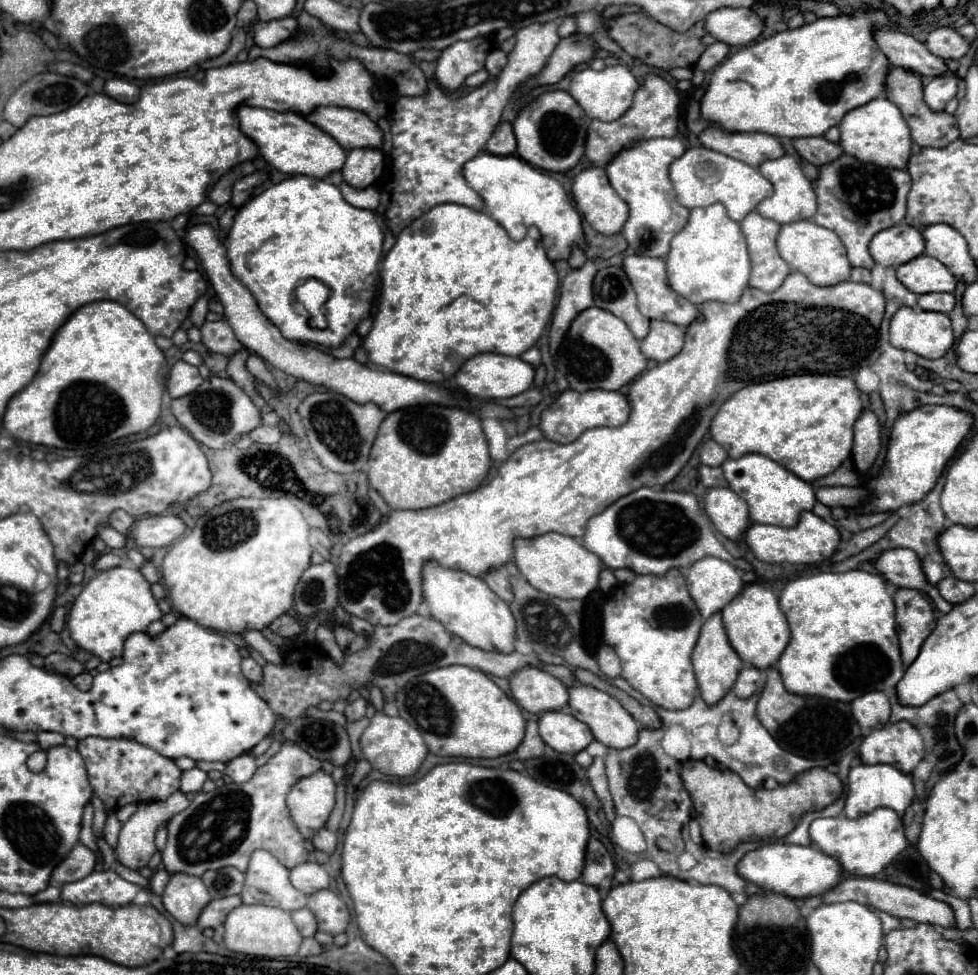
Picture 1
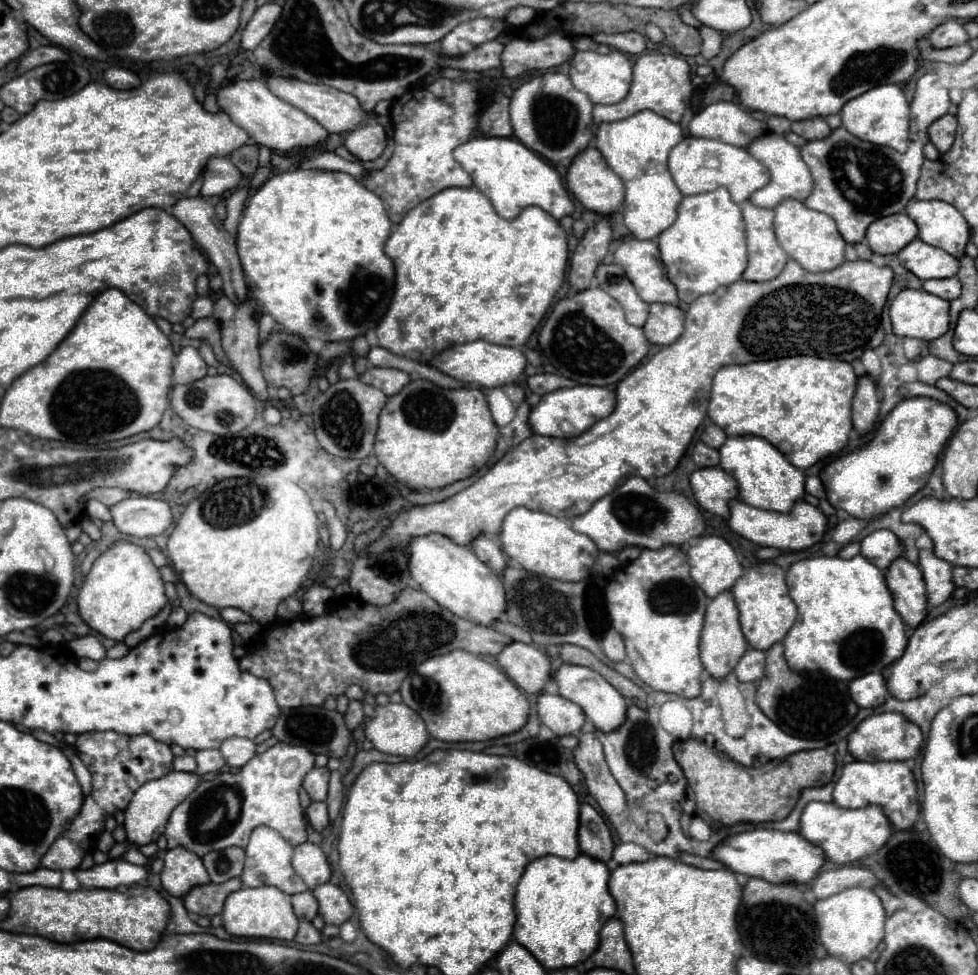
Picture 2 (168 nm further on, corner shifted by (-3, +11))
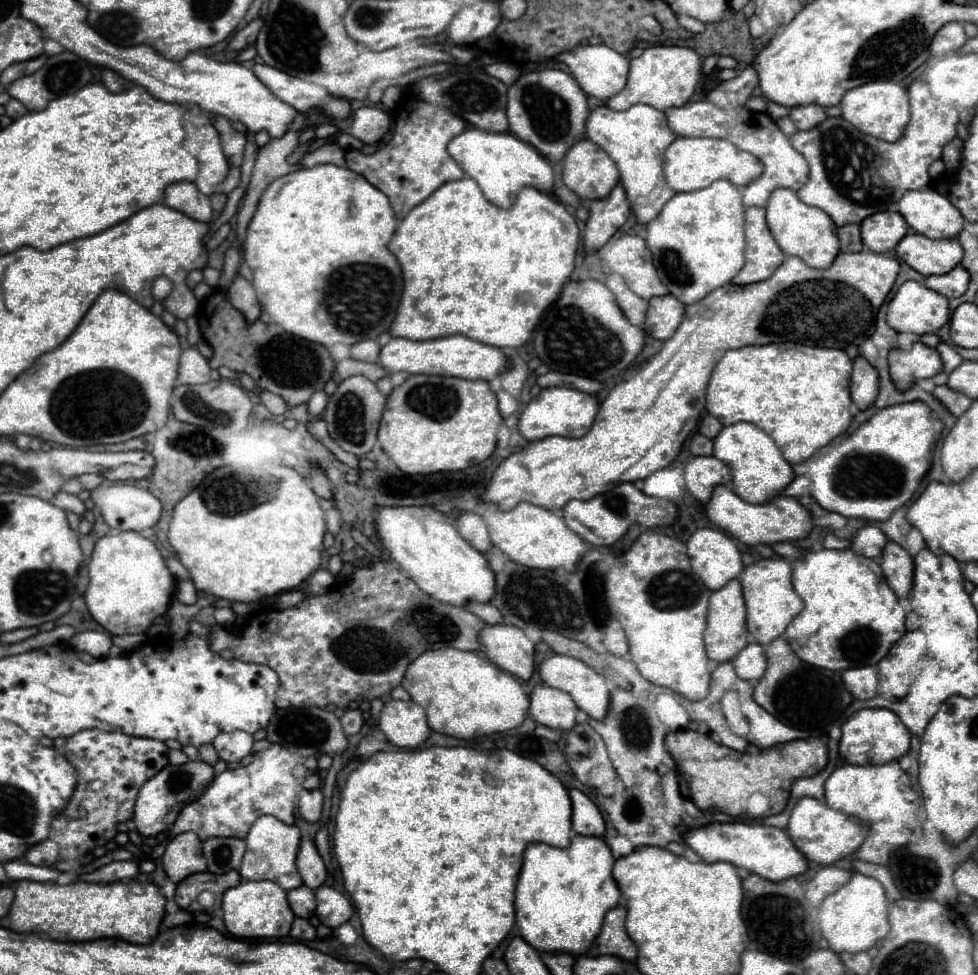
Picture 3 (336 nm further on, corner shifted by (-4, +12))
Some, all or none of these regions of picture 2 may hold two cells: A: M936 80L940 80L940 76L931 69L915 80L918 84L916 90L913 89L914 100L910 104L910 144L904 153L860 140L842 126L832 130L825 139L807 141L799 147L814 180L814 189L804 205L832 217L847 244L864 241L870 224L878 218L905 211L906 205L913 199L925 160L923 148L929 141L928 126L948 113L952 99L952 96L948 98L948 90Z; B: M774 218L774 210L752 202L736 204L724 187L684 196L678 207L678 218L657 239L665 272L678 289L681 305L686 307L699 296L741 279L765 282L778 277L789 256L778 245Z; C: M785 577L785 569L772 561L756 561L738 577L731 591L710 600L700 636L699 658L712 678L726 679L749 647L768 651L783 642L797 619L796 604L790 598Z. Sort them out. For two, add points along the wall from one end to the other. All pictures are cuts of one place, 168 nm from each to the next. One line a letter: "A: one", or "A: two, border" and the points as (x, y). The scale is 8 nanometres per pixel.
A: one
B: two, border (744, 202), (741, 206), (741, 215), (745, 225), (747, 263), (743, 270), (742, 278)
C: two, border (731, 590), (737, 607), (740, 629), (749, 646)

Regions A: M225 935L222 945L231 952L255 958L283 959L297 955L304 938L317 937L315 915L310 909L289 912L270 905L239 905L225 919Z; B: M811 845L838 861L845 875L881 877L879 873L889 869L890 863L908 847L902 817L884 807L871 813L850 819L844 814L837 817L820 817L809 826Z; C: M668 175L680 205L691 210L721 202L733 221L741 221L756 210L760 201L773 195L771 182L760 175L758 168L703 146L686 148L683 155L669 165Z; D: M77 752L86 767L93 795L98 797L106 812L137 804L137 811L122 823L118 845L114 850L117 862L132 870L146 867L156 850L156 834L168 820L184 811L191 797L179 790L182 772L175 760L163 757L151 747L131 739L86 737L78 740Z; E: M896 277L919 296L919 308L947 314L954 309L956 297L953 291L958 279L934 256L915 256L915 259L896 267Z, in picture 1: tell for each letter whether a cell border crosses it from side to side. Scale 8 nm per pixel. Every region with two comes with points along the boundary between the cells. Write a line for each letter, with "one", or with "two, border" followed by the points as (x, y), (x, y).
A: two, border (291, 912), (290, 917), (298, 932), (304, 937)
B: one
C: one
D: two, border (179, 791), (175, 790), (162, 799), (140, 801), (137, 804)
E: two, border (952, 293), (934, 291), (918, 295)

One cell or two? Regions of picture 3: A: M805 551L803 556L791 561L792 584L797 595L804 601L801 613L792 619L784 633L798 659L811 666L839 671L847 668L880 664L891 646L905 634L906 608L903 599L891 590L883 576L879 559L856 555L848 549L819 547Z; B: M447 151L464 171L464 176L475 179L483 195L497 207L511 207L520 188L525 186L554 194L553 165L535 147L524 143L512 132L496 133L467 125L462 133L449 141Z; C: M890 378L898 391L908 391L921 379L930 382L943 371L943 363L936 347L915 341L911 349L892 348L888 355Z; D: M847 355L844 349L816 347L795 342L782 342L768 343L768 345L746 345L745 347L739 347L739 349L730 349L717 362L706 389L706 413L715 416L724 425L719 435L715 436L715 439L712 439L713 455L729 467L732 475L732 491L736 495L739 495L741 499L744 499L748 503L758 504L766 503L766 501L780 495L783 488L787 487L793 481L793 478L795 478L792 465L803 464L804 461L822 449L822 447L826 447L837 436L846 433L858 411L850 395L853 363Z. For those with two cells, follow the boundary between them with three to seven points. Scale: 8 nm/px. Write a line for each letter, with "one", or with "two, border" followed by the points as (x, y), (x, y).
A: one
B: one
C: one
D: two, border (724, 426), (739, 420), (752, 422), (774, 442), (790, 466)

